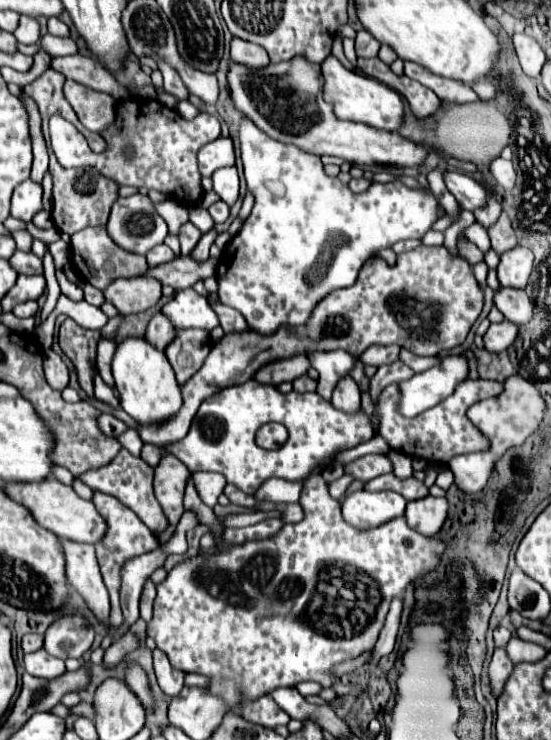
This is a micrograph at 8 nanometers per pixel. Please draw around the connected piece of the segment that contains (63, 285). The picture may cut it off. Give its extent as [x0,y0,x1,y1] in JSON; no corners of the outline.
[56,269,82,301]

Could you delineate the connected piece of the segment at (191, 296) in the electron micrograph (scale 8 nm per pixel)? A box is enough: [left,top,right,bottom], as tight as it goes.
[162,289,218,332]

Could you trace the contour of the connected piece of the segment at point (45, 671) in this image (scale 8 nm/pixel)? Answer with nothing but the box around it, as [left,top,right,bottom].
[24,649,66,679]

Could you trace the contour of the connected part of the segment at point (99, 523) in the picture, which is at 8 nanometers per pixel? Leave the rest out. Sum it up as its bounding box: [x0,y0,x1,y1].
[4,479,106,545]

